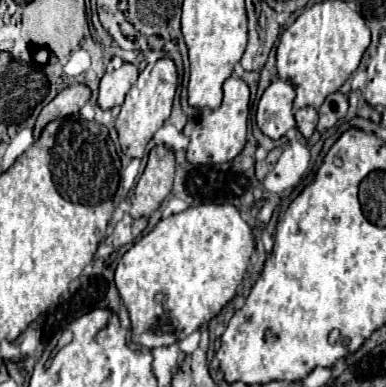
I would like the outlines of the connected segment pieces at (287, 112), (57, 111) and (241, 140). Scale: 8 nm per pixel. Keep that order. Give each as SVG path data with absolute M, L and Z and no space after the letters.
M274 78L272 84L264 90L256 110L256 124L262 130L262 134L266 134L272 140L278 140L296 126L292 114L292 100L294 100L292 84Z
M70 84L68 88L64 88L62 92L56 94L56 98L46 104L36 120L34 126L34 138L40 136L42 128L52 122L54 118L64 118L70 114L78 114L78 110L90 100L90 88L84 84Z
M228 78L224 82L224 98L220 108L210 110L198 118L188 120L184 126L184 134L190 138L186 158L192 164L222 164L236 158L244 144L246 144L246 128L248 128L248 104L250 104L250 90L244 80Z

